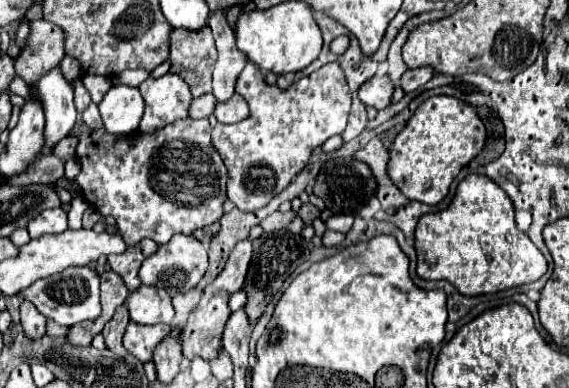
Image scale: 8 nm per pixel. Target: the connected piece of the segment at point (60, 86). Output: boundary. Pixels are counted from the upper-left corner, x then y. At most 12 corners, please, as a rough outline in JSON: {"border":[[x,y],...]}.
{"border":[[59,68],[47,72],[31,94],[45,110],[47,154],[77,122],[73,88]]}

